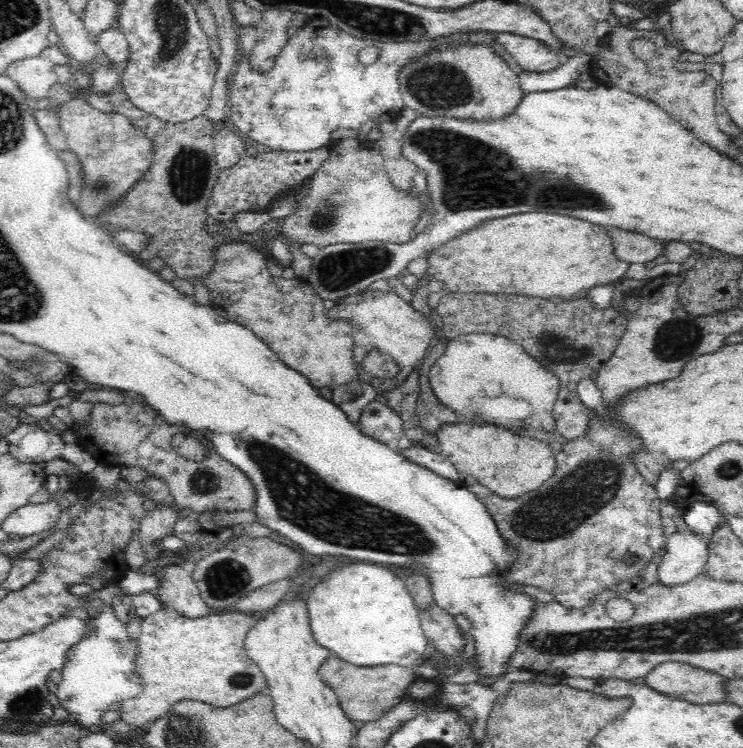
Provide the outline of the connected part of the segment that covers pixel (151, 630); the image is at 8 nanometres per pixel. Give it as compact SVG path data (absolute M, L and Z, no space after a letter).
M170 606L142 620L139 654L135 664L144 691L121 704L120 718L130 726L143 727L160 718L180 700L200 700L212 706L232 706L250 696L267 692L261 669L247 656L245 641L260 615L234 610L198 618L186 617Z

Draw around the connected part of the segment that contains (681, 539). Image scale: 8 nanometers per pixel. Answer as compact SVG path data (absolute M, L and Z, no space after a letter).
M687 529L682 532L676 531L666 538L664 556L658 565L657 581L664 586L678 586L694 580L703 571L703 566L708 560L708 545L710 536L704 534L694 534Z

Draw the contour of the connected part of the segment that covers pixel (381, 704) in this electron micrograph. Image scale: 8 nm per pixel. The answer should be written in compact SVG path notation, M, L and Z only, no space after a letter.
M330 656L318 671L320 678L332 688L336 694L342 710L349 718L361 721L378 720L393 706L402 702L407 696L407 689L418 676L414 674L414 667L400 665L380 665L376 667L361 667L349 664L338 656Z

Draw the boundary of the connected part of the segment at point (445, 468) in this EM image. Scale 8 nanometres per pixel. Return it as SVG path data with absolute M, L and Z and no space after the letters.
M418 445L406 449L398 449L398 452L410 462L415 462L444 478L458 481L457 468L441 452L436 453Z

